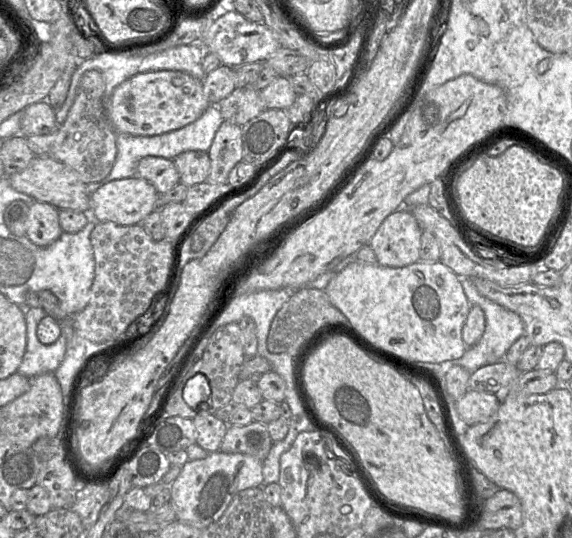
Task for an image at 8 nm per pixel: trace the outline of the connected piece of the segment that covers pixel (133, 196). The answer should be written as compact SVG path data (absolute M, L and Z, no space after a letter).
M133 176L111 181L90 195L91 218L136 225L158 207L159 193L148 181Z

